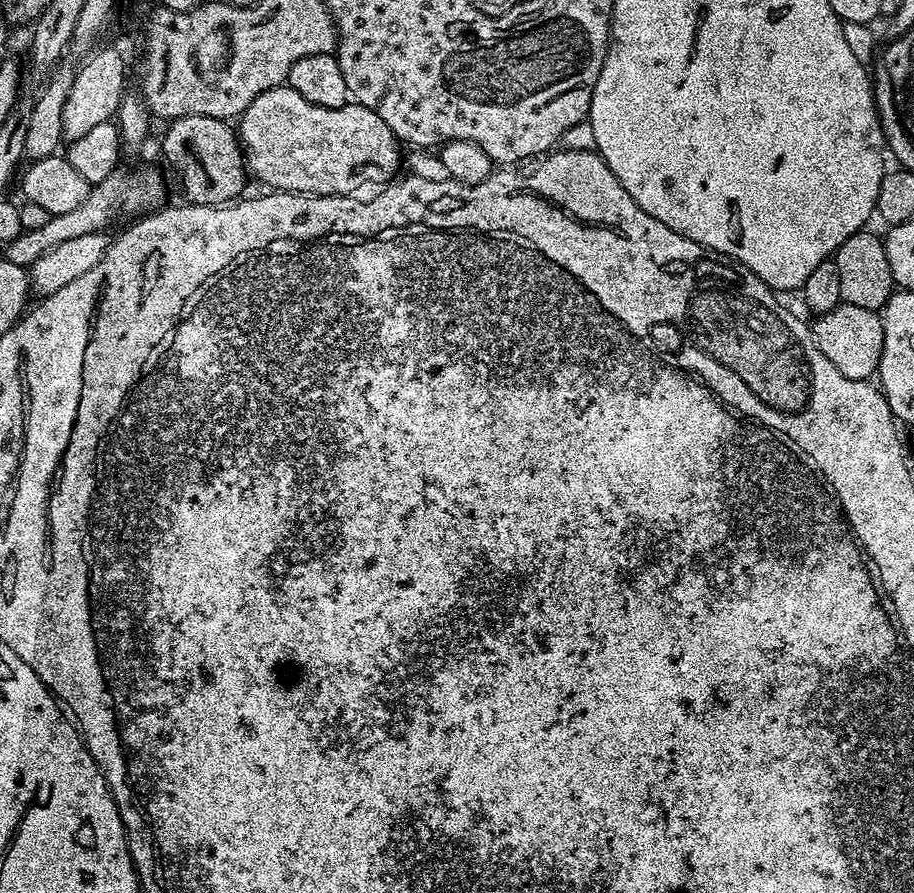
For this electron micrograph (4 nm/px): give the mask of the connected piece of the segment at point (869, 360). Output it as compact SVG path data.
M842 302L834 310L819 313L815 320L811 329L818 350L822 350L846 378L871 381L879 373L884 341L884 322L879 311Z

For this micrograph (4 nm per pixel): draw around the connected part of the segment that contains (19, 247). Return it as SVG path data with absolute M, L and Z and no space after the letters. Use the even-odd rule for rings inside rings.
M117 166L110 170L107 178L102 178L102 182L91 185L86 202L82 202L82 206L77 206L75 210L70 210L66 214L52 216L50 222L44 223L39 230L23 232L18 238L14 238L14 242L3 245L2 256L18 266L28 268L38 258L42 258L42 254L54 250L54 246L62 246L62 242L79 238L81 234L107 233L108 227L119 216L139 218L165 207L165 204L164 176L158 169L136 168L133 172L127 172L124 166Z

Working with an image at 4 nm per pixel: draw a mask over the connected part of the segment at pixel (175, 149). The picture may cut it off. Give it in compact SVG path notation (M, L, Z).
M183 116L171 121L167 127L164 132L164 160L176 171L187 203L219 206L233 203L245 195L244 183L250 180L250 173L244 162L244 149L240 146L237 129L229 121L209 116Z

